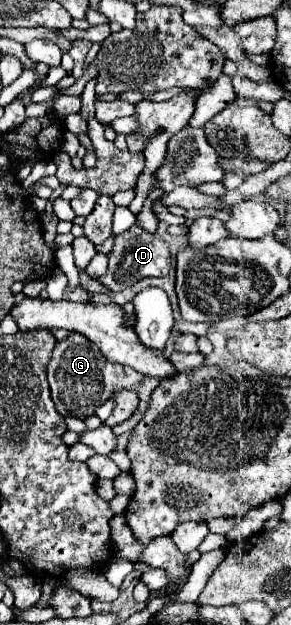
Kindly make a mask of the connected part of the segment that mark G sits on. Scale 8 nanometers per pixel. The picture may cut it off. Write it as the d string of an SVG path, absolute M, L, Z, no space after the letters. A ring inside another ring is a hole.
M69 333L67 339L63 339L55 345L53 357L51 357L49 367L47 367L47 379L49 379L51 399L53 399L57 411L63 417L71 415L71 417L77 417L77 419L85 419L85 417L93 415L95 409L99 405L103 405L111 397L113 391L123 389L123 387L135 389L139 395L145 395L145 397L141 397L141 403L139 403L135 413L123 423L112 428L116 436L135 428L143 416L143 411L147 409L147 401L149 401L153 389L159 385L159 379L145 377L131 367L125 367L125 365L119 365L119 363L113 363L113 361L105 359L101 355L101 351L97 349L97 345L91 343L89 339L85 339L79 333Z

